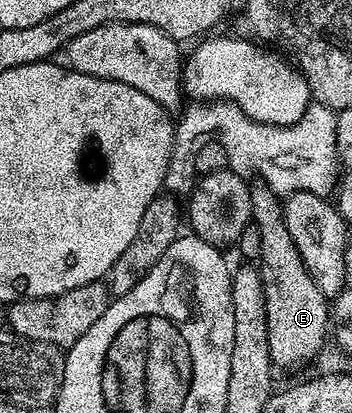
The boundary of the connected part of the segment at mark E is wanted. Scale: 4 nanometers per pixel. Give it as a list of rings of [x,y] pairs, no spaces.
[[[267,186],[259,187],[252,188],[252,223],[258,226],[258,235],[262,238],[262,254],[258,267],[262,278],[262,290],[266,298],[270,358],[277,369],[288,368],[291,364],[308,364],[323,350],[324,335],[327,332],[329,335],[330,304],[322,294],[322,290],[318,290],[314,278],[310,278],[310,274],[298,254],[298,246],[294,246],[294,238],[290,238],[290,230],[286,230],[281,197],[277,196],[275,192],[271,192]]]

